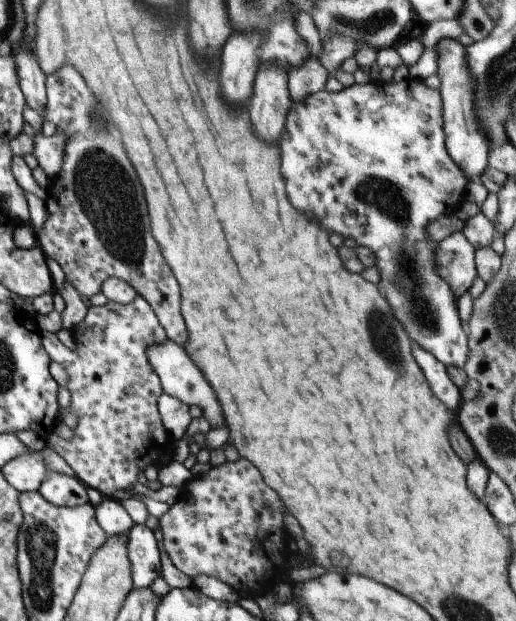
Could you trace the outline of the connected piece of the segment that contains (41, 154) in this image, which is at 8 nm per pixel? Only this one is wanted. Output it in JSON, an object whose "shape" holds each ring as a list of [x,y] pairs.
{"shape":[[[56,131],[53,136],[46,137],[41,132],[36,133],[32,138],[32,144],[34,144],[32,154],[38,160],[38,166],[44,170],[49,179],[56,176],[62,170],[66,134]]]}

